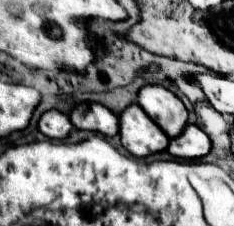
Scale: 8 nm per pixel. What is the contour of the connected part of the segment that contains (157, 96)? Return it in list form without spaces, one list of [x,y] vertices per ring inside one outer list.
[[[147,85],[139,91],[139,105],[143,111],[167,133],[169,139],[175,139],[187,125],[187,109],[179,97],[161,85]]]

